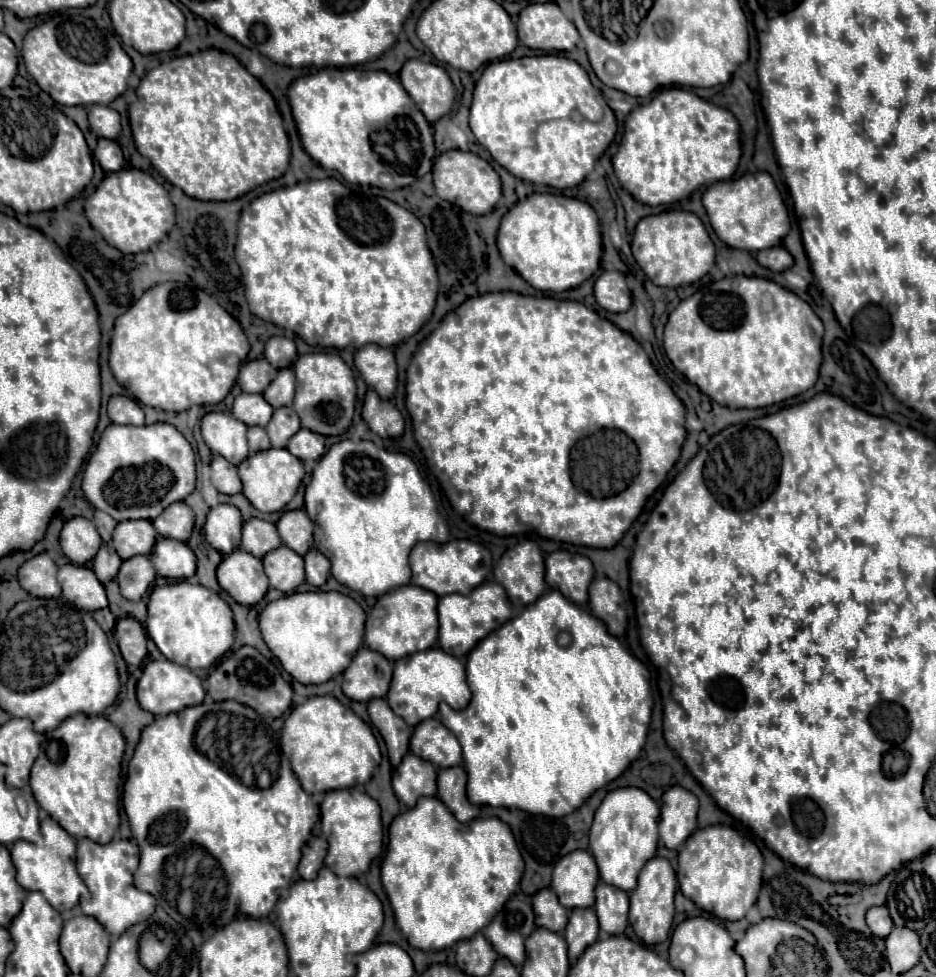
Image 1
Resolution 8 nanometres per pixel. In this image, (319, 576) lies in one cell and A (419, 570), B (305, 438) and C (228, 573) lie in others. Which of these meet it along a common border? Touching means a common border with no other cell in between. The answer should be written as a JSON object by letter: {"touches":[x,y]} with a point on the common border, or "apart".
{"A":"apart","B":"apart","C":"apart"}

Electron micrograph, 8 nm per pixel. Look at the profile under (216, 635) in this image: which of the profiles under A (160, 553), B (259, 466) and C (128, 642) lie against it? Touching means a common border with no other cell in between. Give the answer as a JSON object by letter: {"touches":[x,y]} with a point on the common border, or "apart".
{"A":{"touches":[180,579]},"B":"apart","C":{"touches":[145,631]}}

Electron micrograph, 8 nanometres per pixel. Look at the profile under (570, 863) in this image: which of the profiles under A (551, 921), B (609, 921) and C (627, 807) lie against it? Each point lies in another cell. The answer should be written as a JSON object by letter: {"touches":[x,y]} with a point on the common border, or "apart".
{"A":{"touches":[559,899]},"B":{"touches":[594,893]},"C":{"touches":[596,864]}}

